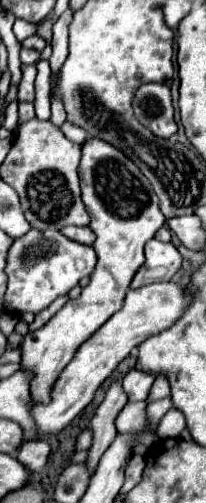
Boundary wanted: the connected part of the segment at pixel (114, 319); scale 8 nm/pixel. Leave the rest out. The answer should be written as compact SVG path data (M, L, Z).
M157 282L149 286L141 286L137 290L129 290L121 310L117 310L89 340L85 340L67 368L59 374L57 382L51 388L51 402L47 404L33 404L31 416L35 420L37 432L25 434L23 440L47 440L49 434L57 434L63 430L91 400L99 384L117 368L117 364L129 356L129 352L139 346L149 336L169 328L177 316L189 304L189 294L175 282Z

